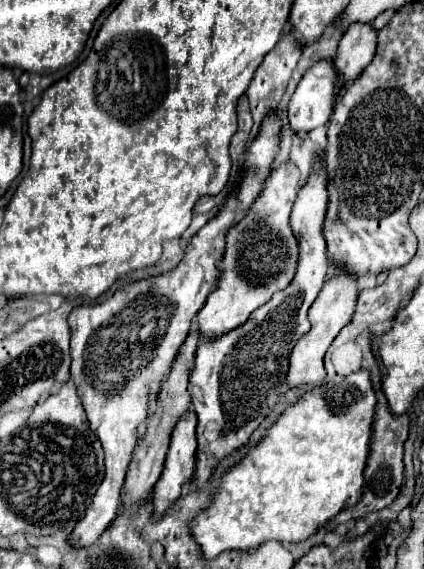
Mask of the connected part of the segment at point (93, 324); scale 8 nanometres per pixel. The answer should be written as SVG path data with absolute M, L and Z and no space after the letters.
M268 112L268 116L262 120L258 136L244 154L244 178L240 180L236 192L230 194L218 214L198 230L198 234L190 240L184 258L172 272L124 286L100 304L78 306L72 310L68 318L72 334L70 372L80 396L84 396L90 428L100 438L106 460L106 476L96 490L94 502L88 514L68 536L68 542L74 548L92 546L116 518L126 468L138 440L138 426L148 416L148 396L158 392L158 384L168 374L172 358L188 336L192 318L200 312L208 294L216 288L220 280L218 264L226 254L228 230L236 226L260 198L264 184L270 178L272 164L280 152L280 138L282 122L274 112Z

